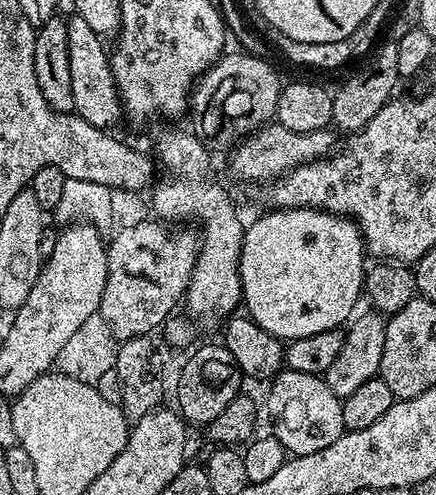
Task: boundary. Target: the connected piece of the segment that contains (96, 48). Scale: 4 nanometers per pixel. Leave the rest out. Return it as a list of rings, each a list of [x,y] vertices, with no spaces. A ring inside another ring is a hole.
[[[79,16],[67,19],[68,47],[70,48],[70,80],[74,88],[74,110],[100,130],[108,130],[116,121],[121,121],[122,107],[120,93],[116,91],[116,81],[112,75],[110,54],[104,51],[105,39],[86,24]]]

